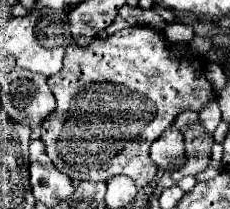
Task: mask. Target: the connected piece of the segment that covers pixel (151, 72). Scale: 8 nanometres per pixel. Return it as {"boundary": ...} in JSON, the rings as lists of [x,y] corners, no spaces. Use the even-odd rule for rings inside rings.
{"boundary":[[[148,25],[122,29],[108,39],[94,39],[90,47],[70,45],[66,49],[62,71],[48,79],[48,85],[56,97],[56,109],[42,123],[42,141],[46,145],[46,153],[62,173],[70,175],[74,183],[108,181],[110,177],[124,173],[134,179],[136,187],[150,185],[158,171],[156,163],[148,155],[150,145],[162,137],[178,113],[200,113],[204,105],[214,99],[212,85],[204,75],[204,67],[206,61],[202,61],[202,55],[186,53],[178,57],[166,35]],[[98,135],[126,135],[126,141],[102,141]]]}

